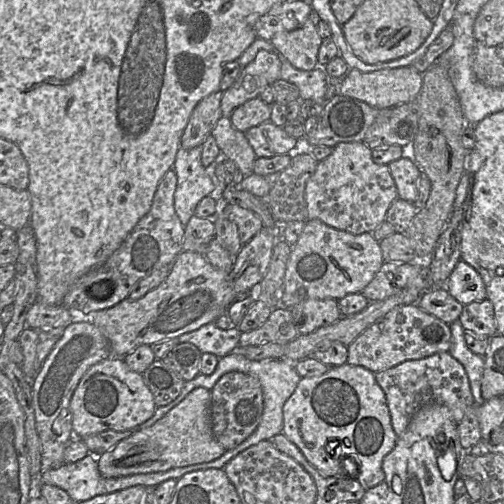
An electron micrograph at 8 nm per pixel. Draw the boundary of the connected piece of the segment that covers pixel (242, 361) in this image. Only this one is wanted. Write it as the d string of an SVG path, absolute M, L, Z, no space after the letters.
M234 351L222 358L219 358L219 363L212 374L203 375L200 373L194 379L190 381L185 381L185 385L183 386L180 395L174 401L165 406L156 407L154 415L150 419L142 423L133 432L138 432L156 423L177 404L179 404L195 388L203 387L212 391L213 387L218 382L218 380L228 372L242 372L253 375L259 379L264 395L264 412L257 429L245 441L243 441L241 444L231 450L226 450L224 455L222 455L217 460L207 463L201 463L200 469L196 469L195 471L206 469L223 469L230 460L232 460L245 449L249 448L250 446L256 445L261 441L271 441L276 435L281 434L284 428L283 407L287 400L294 394L299 382L302 379L295 369L295 364L290 363L287 360L249 360L241 353Z

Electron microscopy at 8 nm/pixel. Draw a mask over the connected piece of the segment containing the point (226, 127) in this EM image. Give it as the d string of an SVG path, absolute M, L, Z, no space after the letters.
M222 116L211 135L217 141L221 156L235 162L244 177L253 173L253 166L257 159L255 151L245 133L234 126L230 117Z

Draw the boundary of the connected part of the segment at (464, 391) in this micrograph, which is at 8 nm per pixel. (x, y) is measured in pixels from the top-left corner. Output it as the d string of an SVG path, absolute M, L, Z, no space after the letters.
M450 352L405 361L375 376L386 395L392 426L398 438L404 434L416 412L427 403L437 402L448 407L457 424L476 405L466 369Z

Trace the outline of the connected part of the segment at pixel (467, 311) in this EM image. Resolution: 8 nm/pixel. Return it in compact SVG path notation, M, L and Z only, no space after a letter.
M488 299L464 306L459 321L466 332L479 337L491 338L499 334L494 306Z

